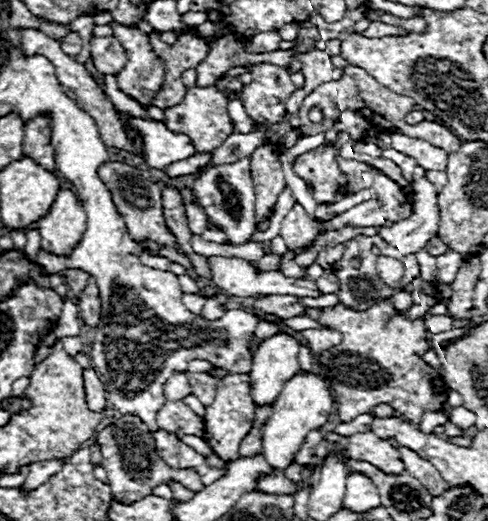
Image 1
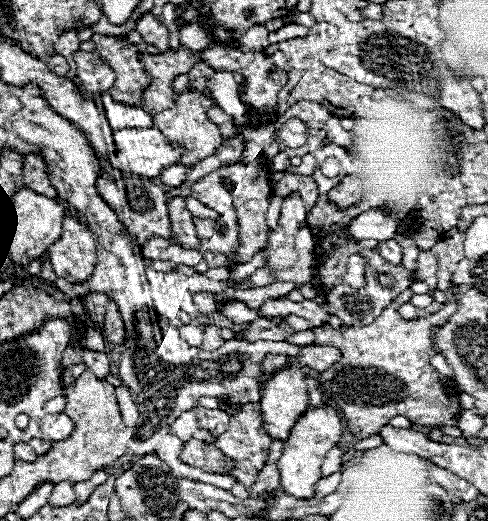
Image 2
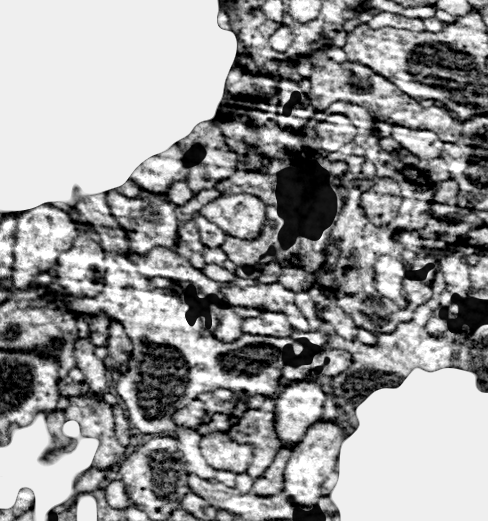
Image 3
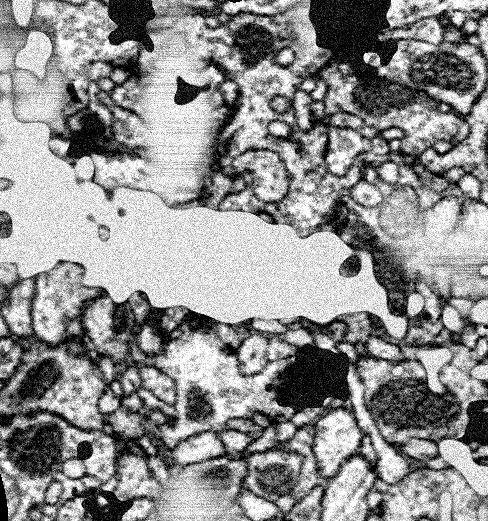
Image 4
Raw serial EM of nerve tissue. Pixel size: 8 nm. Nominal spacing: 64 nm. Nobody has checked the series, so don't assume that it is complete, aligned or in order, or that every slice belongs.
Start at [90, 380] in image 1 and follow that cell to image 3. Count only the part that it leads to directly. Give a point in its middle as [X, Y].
[122, 427]

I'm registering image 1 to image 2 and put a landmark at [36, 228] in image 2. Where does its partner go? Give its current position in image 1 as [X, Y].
[28, 204]

